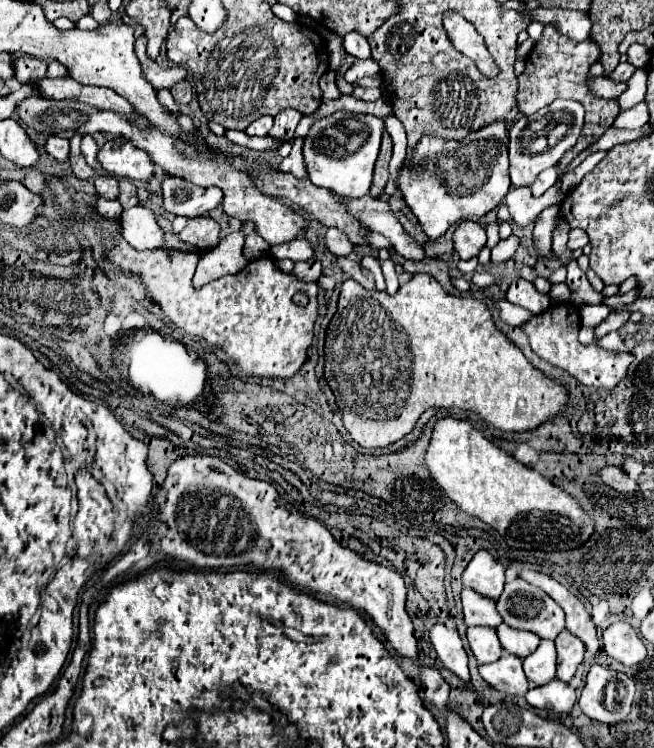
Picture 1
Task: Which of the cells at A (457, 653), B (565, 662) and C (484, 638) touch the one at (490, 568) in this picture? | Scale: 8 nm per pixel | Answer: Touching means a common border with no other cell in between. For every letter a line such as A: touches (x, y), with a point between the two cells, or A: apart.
A: apart
B: apart
C: apart

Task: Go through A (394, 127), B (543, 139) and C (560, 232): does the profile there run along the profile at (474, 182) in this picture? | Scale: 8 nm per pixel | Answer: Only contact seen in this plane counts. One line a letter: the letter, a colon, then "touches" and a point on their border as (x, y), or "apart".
A: touches (400, 171)
B: touches (508, 157)
C: apart

